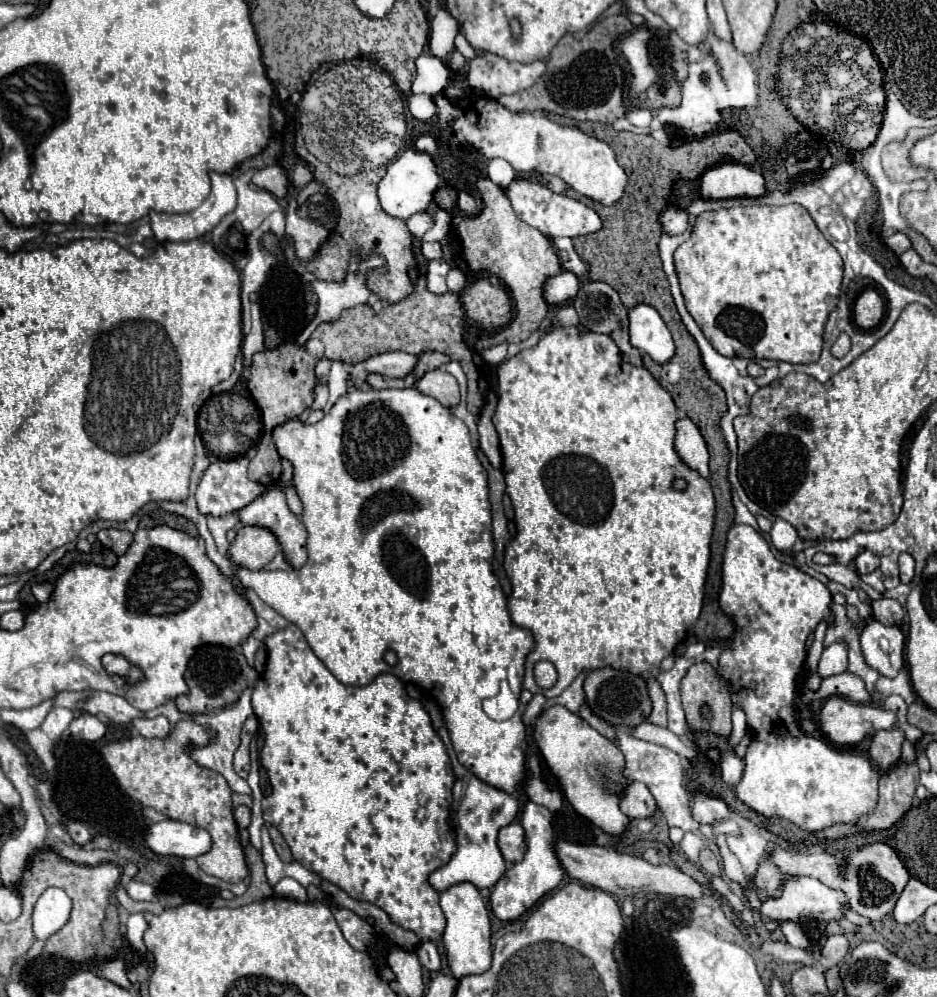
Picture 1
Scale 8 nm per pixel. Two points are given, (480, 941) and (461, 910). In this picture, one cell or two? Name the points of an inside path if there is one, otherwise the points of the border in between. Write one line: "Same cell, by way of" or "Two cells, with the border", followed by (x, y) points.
Same cell, by way of (474, 937)

